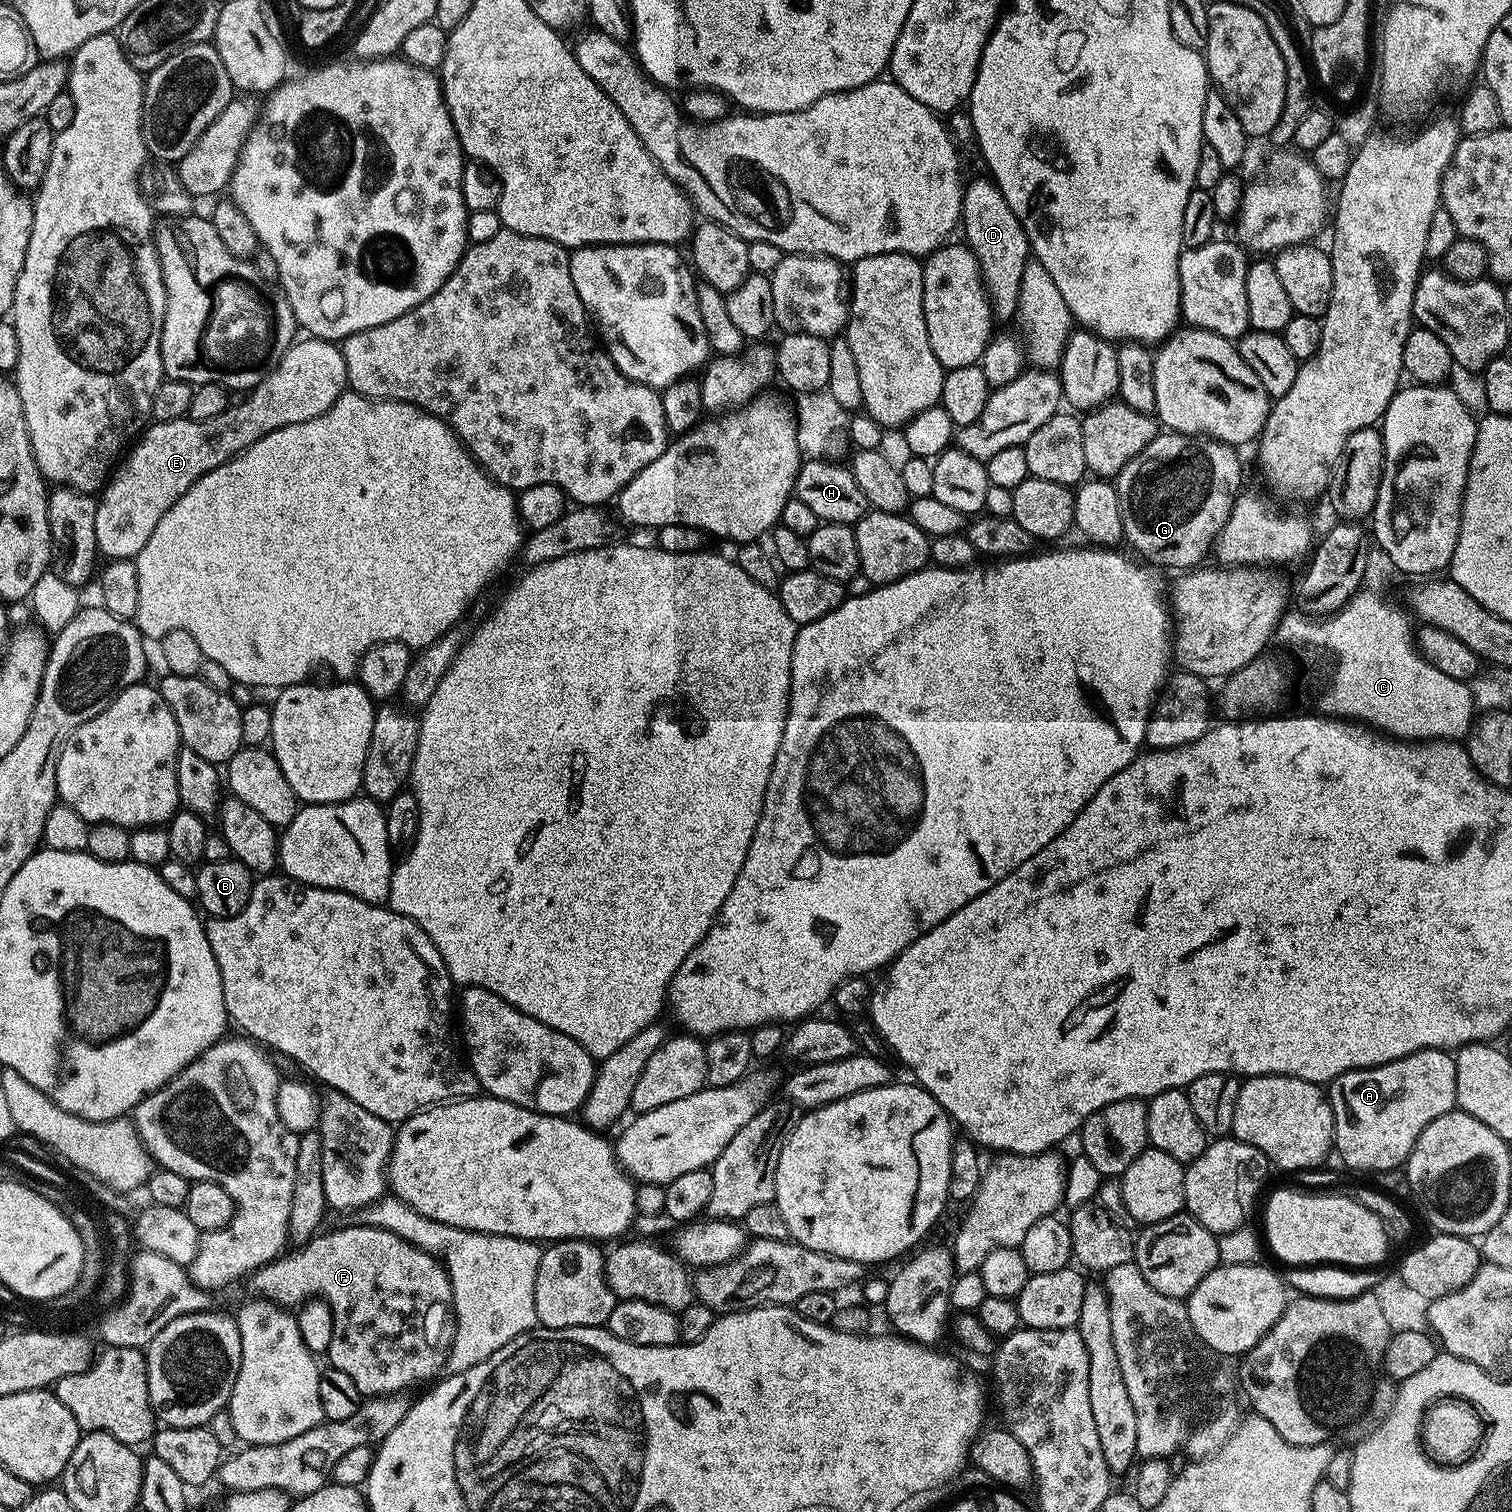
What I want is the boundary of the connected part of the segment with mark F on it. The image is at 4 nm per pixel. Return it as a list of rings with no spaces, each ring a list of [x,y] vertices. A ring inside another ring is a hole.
[[[359,1222],[353,1223],[353,1228],[336,1228],[333,1232],[321,1231],[319,1235],[308,1244],[303,1245],[294,1256],[277,1258],[271,1264],[265,1264],[259,1272],[255,1273],[254,1280],[264,1287],[263,1295],[267,1299],[281,1306],[299,1306],[320,1295],[332,1306],[332,1317],[338,1329],[338,1348],[340,1344],[340,1360],[338,1366],[342,1374],[347,1374],[358,1386],[361,1397],[371,1398],[374,1396],[385,1396],[387,1394],[401,1393],[414,1380],[424,1380],[435,1374],[439,1368],[445,1367],[448,1359],[448,1350],[452,1346],[452,1333],[454,1331],[454,1313],[452,1311],[452,1281],[445,1267],[435,1261],[431,1253],[423,1248],[415,1248],[410,1242],[398,1238],[396,1234],[390,1234],[388,1230],[381,1228],[369,1228],[368,1225]]]

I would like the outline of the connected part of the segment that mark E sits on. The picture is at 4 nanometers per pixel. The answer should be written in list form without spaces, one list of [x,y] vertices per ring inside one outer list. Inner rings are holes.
[[[300,338],[284,351],[282,358],[272,367],[272,371],[266,374],[266,378],[262,378],[262,382],[258,382],[258,386],[241,399],[245,399],[241,404],[233,403],[222,414],[218,414],[218,418],[185,418],[149,423],[123,457],[124,465],[121,468],[119,465],[111,473],[96,500],[94,534],[99,555],[110,560],[132,560],[142,550],[142,546],[150,542],[150,534],[154,526],[158,526],[162,514],[166,514],[166,510],[170,510],[170,506],[174,506],[174,502],[178,502],[178,498],[182,498],[182,494],[186,494],[186,490],[190,490],[190,486],[194,486],[194,482],[198,482],[202,474],[222,466],[233,456],[239,456],[251,444],[282,426],[318,418],[323,412],[330,410],[334,402],[338,402],[338,398],[347,388],[348,375],[343,351],[330,340]]]

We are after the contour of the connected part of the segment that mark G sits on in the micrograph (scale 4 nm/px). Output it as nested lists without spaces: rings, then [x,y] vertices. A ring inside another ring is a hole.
[[[1179,432],[1157,434],[1146,450],[1138,453],[1115,477],[1124,540],[1141,556],[1141,561],[1149,560],[1144,562],[1179,570],[1192,570],[1205,563],[1204,555],[1213,551],[1220,532],[1230,518],[1232,505],[1241,495],[1240,479],[1244,472],[1240,469],[1240,456],[1236,452],[1239,451],[1233,445],[1221,444],[1216,440],[1182,436]]]

